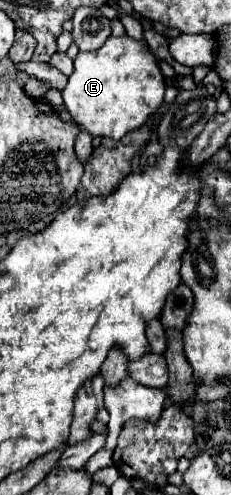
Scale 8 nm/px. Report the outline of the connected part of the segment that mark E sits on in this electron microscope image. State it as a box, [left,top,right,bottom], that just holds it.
[62,37,164,141]

